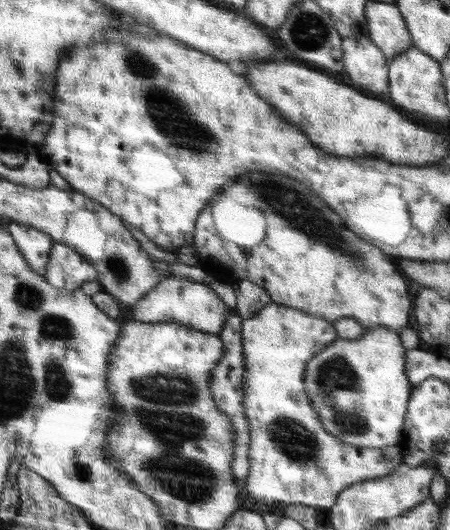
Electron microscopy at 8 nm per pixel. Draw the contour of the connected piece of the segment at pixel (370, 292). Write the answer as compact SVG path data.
M248 173L236 179L232 185L224 187L214 198L226 197L240 201L244 213L246 211L258 211L262 215L268 215L266 221L278 221L278 227L274 233L268 231L268 225L264 227L264 241L254 245L252 249L240 247L236 243L230 243L224 239L212 221L212 202L209 207L202 209L198 215L194 227L193 243L199 253L199 266L206 274L212 275L220 281L227 281L233 287L242 279L252 281L262 287L271 297L273 303L293 307L309 315L326 319L330 322L343 318L357 320L362 328L375 329L376 327L388 327L401 333L404 321L408 325L408 313L410 313L410 299L404 277L396 271L392 261L388 261L379 248L374 248L372 243L356 235L354 231L346 227L341 216L332 211L310 187L294 181L292 177L286 177L282 173Z

